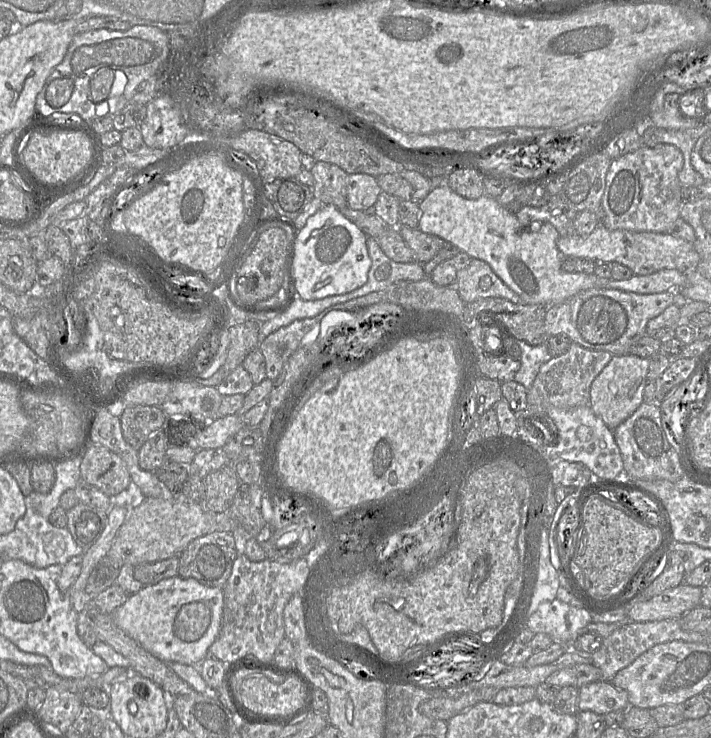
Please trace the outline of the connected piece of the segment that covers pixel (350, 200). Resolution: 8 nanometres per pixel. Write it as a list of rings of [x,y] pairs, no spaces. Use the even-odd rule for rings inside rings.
[[[367,174],[347,176],[347,207],[352,210],[367,210],[376,203],[382,192],[377,177]]]

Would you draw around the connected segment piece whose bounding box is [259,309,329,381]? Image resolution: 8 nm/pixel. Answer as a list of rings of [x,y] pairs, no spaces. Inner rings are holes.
[[[328,310],[315,317],[295,320],[261,341],[259,348],[265,359],[267,379],[276,380],[291,355],[315,340],[320,331],[320,322]]]

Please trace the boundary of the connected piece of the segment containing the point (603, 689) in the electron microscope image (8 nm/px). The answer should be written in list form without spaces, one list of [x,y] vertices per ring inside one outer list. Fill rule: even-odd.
[[[595,681],[579,688],[579,711],[592,711],[600,715],[629,707],[628,693],[610,681]]]

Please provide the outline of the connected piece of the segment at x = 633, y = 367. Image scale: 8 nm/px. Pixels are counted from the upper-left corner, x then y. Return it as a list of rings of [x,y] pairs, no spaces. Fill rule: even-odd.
[[[629,354],[613,355],[592,382],[589,406],[609,429],[614,430],[643,403],[643,391],[648,382],[648,367],[648,358]]]

